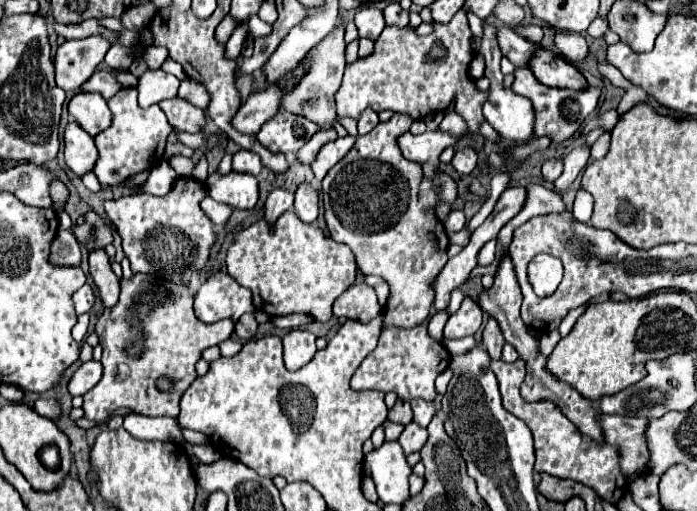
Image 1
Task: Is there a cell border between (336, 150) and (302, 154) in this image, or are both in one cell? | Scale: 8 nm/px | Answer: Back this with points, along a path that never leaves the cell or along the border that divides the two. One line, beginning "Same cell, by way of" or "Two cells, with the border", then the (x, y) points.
Two cells, with the border (310, 164), (313, 163), (315, 157), (317, 157), (323, 145), (330, 143), (332, 140), (338, 139), (338, 137)

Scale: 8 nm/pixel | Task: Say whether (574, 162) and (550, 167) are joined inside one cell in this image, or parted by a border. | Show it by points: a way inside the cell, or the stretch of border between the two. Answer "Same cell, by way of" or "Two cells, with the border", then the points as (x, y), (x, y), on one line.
Two cells, with the border (554, 182), (561, 176), (561, 173), (563, 172), (564, 163), (562, 159)

